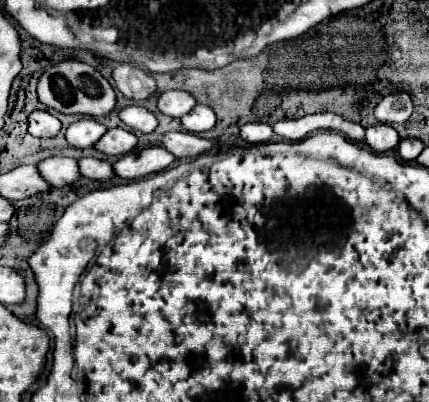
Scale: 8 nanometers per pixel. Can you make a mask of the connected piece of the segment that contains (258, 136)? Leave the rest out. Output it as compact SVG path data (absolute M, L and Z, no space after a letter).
M254 122L254 124L244 124L240 128L240 136L250 142L250 144L260 144L260 142L268 142L272 138L272 126L264 124L264 122Z

